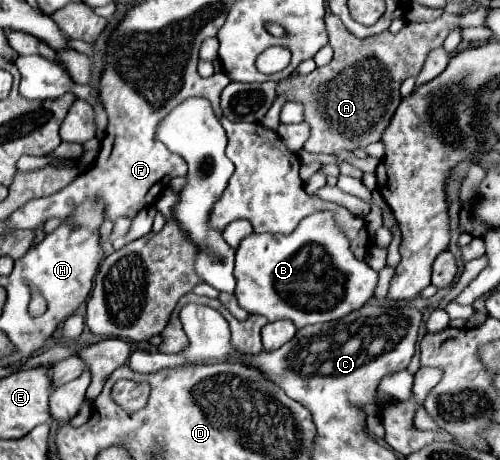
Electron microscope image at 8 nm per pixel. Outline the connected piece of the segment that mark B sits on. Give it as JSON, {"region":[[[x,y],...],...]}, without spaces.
{"region":[[[315,212],[299,222],[299,226],[291,234],[249,234],[241,240],[235,254],[235,270],[233,276],[237,280],[235,296],[239,306],[249,314],[261,314],[267,320],[291,320],[297,328],[331,322],[347,316],[353,310],[359,310],[371,296],[377,286],[377,272],[367,266],[367,262],[353,256],[349,250],[349,240],[343,230],[337,226],[333,212]]]}

